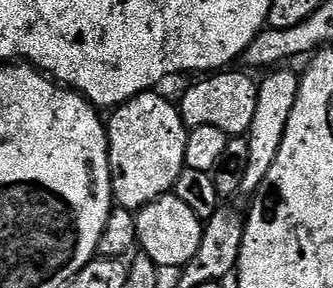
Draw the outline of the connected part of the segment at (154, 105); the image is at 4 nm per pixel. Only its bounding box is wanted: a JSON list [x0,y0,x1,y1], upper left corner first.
[106,91,189,212]

